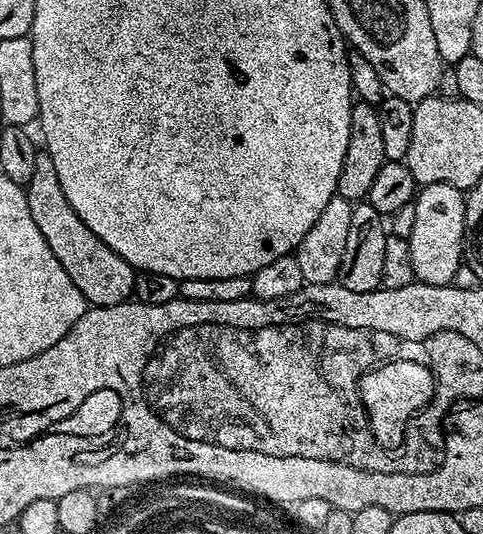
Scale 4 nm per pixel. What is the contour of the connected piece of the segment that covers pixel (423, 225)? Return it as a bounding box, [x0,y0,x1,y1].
[409,184,467,286]

